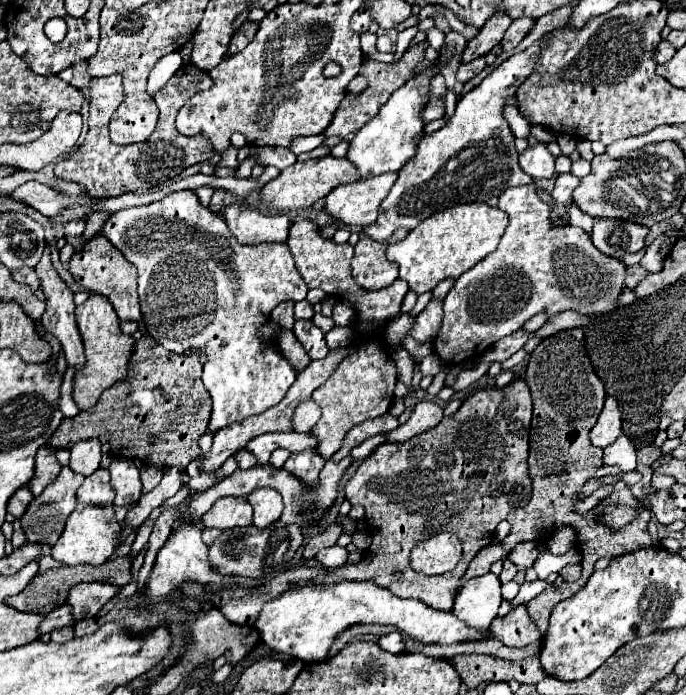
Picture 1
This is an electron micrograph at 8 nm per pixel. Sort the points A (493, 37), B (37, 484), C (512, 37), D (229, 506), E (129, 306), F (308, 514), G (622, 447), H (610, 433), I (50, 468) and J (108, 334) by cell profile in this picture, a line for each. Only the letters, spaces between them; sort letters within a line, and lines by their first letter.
A
B I
C
D
E
F
G
H
J

